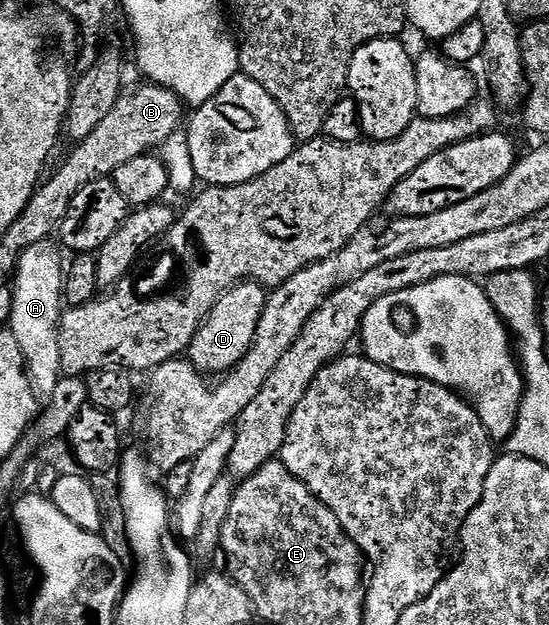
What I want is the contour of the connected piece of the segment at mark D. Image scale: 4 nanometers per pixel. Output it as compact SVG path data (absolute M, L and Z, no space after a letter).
M253 281L240 282L225 291L216 301L212 313L208 313L200 325L196 337L192 337L188 352L190 364L207 377L218 377L234 370L252 345L267 298L267 288Z

